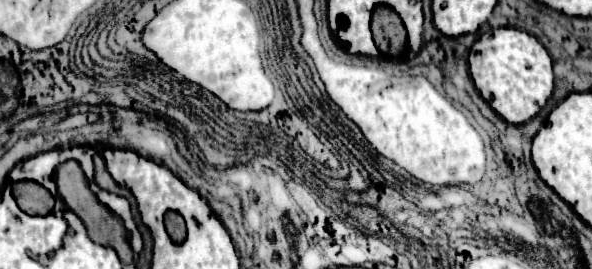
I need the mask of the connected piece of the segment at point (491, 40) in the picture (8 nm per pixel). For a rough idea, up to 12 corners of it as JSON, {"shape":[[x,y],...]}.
{"shape":[[517,28],[471,46],[469,70],[509,124],[529,122],[555,84],[545,46]]}

